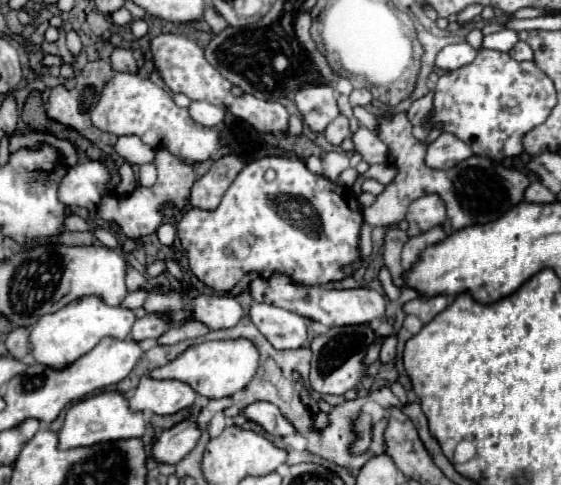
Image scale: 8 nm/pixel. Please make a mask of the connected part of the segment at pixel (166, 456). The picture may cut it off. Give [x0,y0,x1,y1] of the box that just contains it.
[151,421,201,465]

